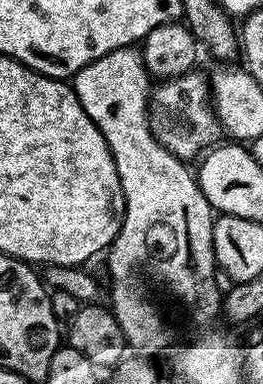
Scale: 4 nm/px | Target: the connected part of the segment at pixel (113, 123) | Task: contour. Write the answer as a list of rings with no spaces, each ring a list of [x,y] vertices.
[[[138,46],[122,47],[121,49],[113,49],[109,53],[105,53],[105,57],[101,57],[97,61],[93,61],[89,65],[85,65],[85,69],[81,69],[73,77],[73,86],[77,97],[81,101],[81,109],[85,109],[85,113],[89,113],[89,117],[93,121],[93,125],[97,125],[97,129],[101,129],[101,137],[105,137],[105,141],[111,150],[113,161],[117,165],[117,177],[121,181],[121,189],[123,190],[123,224],[117,233],[117,237],[112,241],[109,248],[107,259],[107,271],[111,274],[111,300],[109,306],[111,312],[117,317],[119,328],[123,330],[123,338],[128,348],[136,347],[136,352],[151,353],[147,351],[163,351],[170,343],[175,343],[182,337],[183,331],[187,331],[190,327],[211,327],[215,323],[215,318],[221,315],[221,293],[217,289],[217,281],[215,280],[215,272],[217,264],[215,262],[215,250],[213,249],[213,229],[215,228],[215,219],[213,218],[213,208],[209,205],[209,201],[204,197],[203,191],[199,188],[199,180],[193,174],[186,162],[178,159],[173,153],[169,153],[169,149],[165,149],[165,145],[161,145],[161,141],[157,141],[157,137],[151,132],[151,117],[149,114],[149,76],[147,67],[143,64],[143,53]]]

